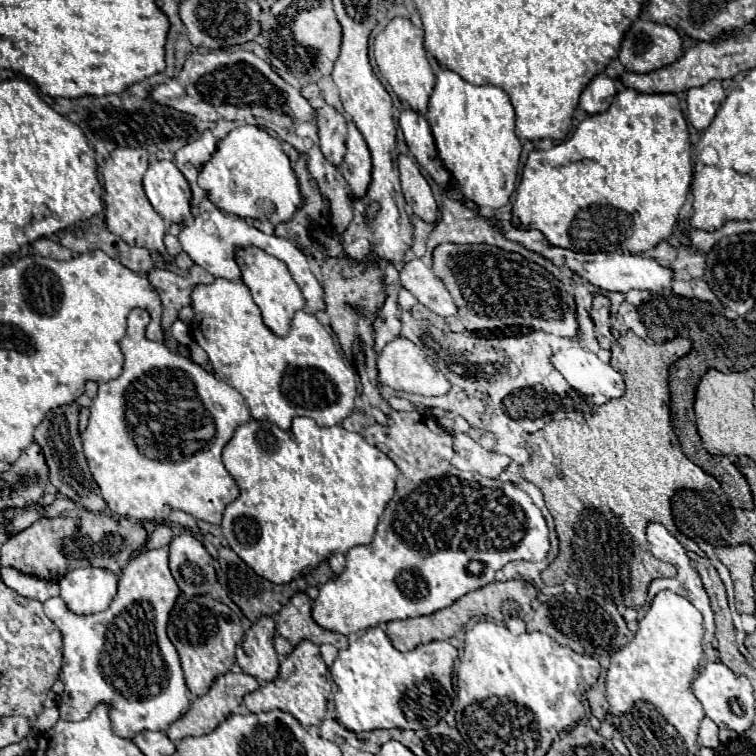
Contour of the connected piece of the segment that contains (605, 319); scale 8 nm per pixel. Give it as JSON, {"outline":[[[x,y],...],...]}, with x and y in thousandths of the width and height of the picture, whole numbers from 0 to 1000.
{"outline":[[[788,390],[780,417],[788,427],[788,446],[796,462],[807,462],[810,459],[810,440],[807,440],[807,396],[799,390]]]}

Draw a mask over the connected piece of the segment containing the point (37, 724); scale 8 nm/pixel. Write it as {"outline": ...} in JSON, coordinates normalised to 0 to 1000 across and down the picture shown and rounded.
{"outline":[[[74,935],[58,938],[58,940],[50,946],[50,951],[42,956],[42,967],[45,967],[45,970],[58,970],[58,967],[69,964],[74,954],[77,954],[77,938],[74,938]]]}

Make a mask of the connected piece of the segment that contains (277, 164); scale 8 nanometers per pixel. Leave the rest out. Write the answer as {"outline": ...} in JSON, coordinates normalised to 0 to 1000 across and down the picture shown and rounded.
{"outline":[[[336,165],[312,168],[291,187],[280,210],[267,221],[262,245],[291,276],[320,290],[376,295],[399,271],[394,237],[370,187]]]}

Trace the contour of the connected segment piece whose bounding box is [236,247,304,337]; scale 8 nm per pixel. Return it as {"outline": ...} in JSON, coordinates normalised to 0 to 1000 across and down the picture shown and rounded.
{"outline":[[[325,327],[325,329],[315,329],[312,332],[312,343],[315,343],[315,351],[320,356],[320,369],[323,374],[328,377],[328,382],[333,385],[333,393],[339,398],[339,403],[344,406],[347,411],[347,422],[352,427],[354,435],[360,435],[365,443],[376,446],[384,435],[384,425],[386,425],[386,417],[402,406],[402,393],[399,393],[399,385],[397,380],[392,377],[392,372],[386,369],[381,353],[349,335],[347,329],[341,327]]]}

